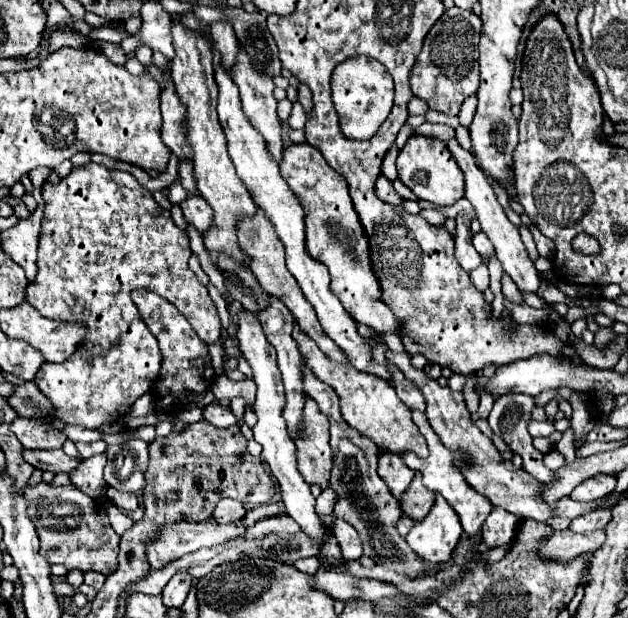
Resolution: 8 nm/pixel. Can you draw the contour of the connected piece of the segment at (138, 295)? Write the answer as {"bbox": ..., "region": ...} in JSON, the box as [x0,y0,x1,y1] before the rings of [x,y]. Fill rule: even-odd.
{"bbox":[131,289,217,415],"region":[[[135,289],[131,293],[131,299],[135,307],[139,309],[141,319],[145,321],[147,329],[153,333],[153,337],[159,343],[161,355],[163,355],[163,367],[161,375],[153,387],[155,393],[155,411],[161,415],[179,415],[187,405],[185,393],[201,393],[205,389],[211,389],[217,375],[211,365],[211,357],[207,351],[207,345],[197,337],[193,327],[187,323],[187,319],[161,295],[147,291],[147,289]],[[165,399],[175,399],[175,401],[165,401]]]}

